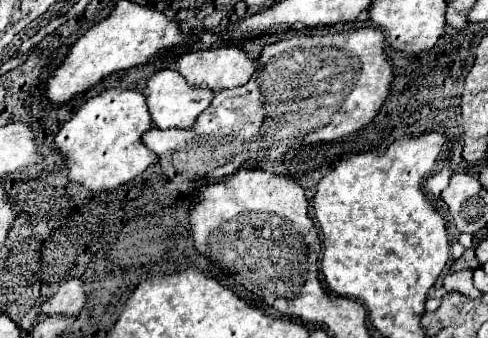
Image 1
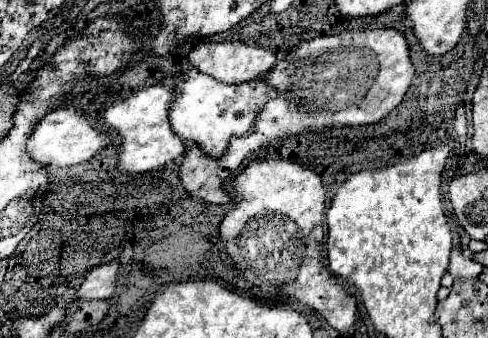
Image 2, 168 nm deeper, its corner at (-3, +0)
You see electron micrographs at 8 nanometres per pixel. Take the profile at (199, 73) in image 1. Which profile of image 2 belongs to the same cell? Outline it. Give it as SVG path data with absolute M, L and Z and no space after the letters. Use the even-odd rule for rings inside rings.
M203 42L203 44L197 44L189 52L189 60L203 74L209 74L219 82L243 84L243 82L251 82L253 78L259 78L259 76L267 74L275 66L277 56L269 50L265 50L265 48L249 46L249 44L243 44L243 42Z

